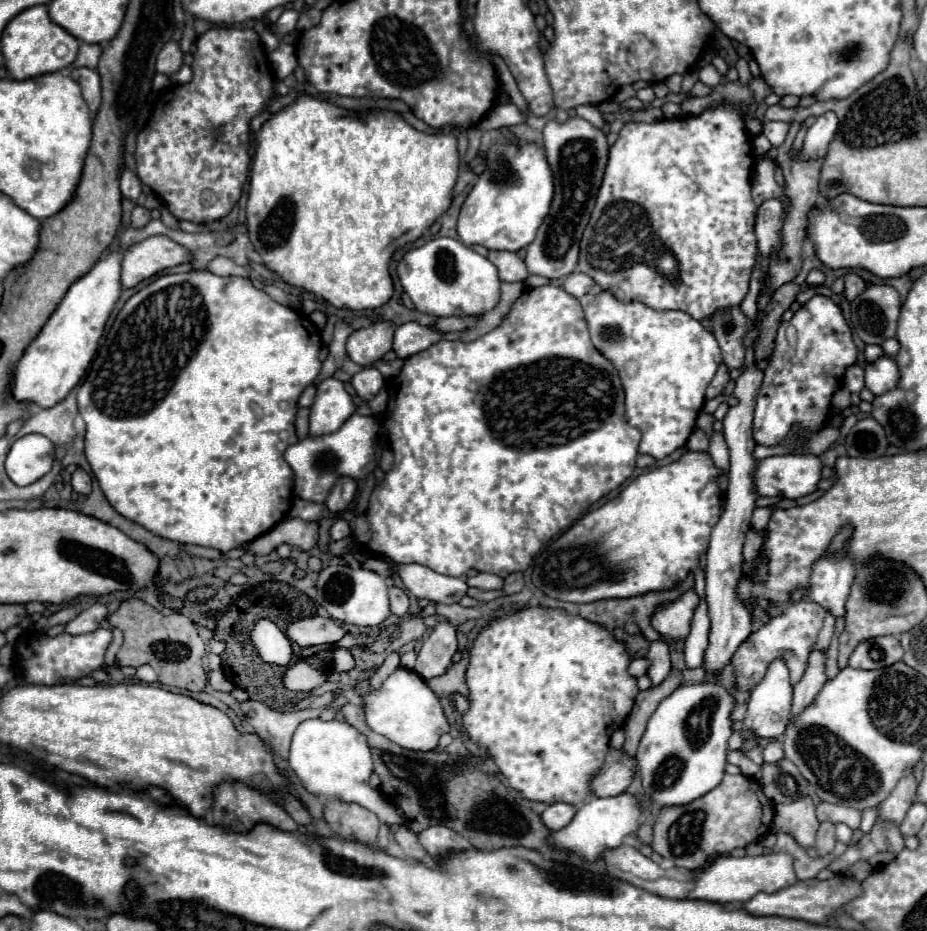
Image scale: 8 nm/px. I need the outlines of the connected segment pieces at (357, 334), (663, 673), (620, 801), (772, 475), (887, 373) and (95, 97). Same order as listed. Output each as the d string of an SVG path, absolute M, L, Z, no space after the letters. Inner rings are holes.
M375 322L369 328L355 330L347 338L347 356L359 366L373 366L393 348L395 324Z
M657 640L651 644L647 656L649 660L649 670L647 676L651 678L651 686L659 686L671 672L671 662L669 662L669 644L663 640Z
M619 794L619 796L611 796L611 798L593 798L591 804L585 804L583 808L577 810L571 824L567 824L563 830L553 832L551 842L557 848L573 850L575 854L579 854L587 860L595 860L607 848L619 846L623 836L627 836L639 828L639 814L641 814L641 810L637 806L637 800L631 794Z
M813 454L769 456L755 466L755 492L759 496L801 498L817 490L821 460Z
M881 356L865 366L865 388L869 388L875 396L893 390L897 386L897 380L899 370L891 356Z
M75 68L71 72L71 78L81 86L83 98L85 98L89 110L97 112L97 108L101 104L101 78L99 78L97 70L93 70L93 68Z

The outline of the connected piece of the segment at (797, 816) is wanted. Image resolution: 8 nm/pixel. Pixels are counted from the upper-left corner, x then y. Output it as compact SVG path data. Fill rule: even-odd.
M811 798L775 806L771 832L791 834L799 846L813 848L817 830L819 830L819 820L815 818L815 804L811 802Z

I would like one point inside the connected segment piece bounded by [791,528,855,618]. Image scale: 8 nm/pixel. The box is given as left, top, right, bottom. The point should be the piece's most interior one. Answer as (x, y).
(831, 580)

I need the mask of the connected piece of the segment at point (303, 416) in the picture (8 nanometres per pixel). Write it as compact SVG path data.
M299 408L295 426L297 426L297 436L299 438L305 438L309 434L309 410L307 408Z

